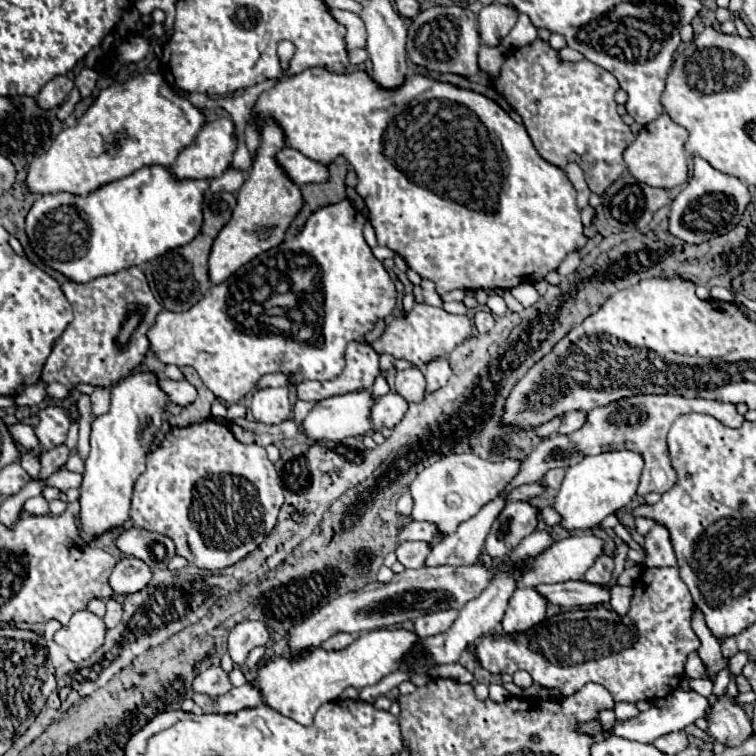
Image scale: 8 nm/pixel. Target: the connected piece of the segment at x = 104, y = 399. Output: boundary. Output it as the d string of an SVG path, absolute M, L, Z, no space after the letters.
M96 388L90 394L90 400L92 400L92 414L94 416L102 416L104 412L108 412L108 408L110 408L110 392L106 388Z

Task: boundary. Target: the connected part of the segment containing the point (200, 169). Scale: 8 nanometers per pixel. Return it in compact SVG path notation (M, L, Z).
M220 118L214 120L210 124L204 124L198 132L198 140L194 140L196 144L186 146L174 166L170 166L170 172L174 178L178 180L210 180L210 178L218 178L222 176L222 172L230 166L232 156L236 152L236 136L234 136L234 126L228 118Z

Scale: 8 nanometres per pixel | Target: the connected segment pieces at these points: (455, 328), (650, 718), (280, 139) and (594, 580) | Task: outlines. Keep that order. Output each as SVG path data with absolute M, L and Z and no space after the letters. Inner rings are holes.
M414 304L406 318L396 316L384 330L384 334L372 344L376 352L388 352L394 358L404 358L414 366L424 366L434 358L446 358L458 344L462 344L472 332L472 324L468 316L454 316L444 312L442 308L434 308L428 304Z
M674 690L668 698L666 698L666 706L664 708L656 708L652 706L650 710L646 712L640 712L638 716L634 718L628 718L628 720L616 720L610 734L612 736L620 736L620 738L626 738L626 740L636 740L636 742L642 742L642 744L652 744L656 738L664 736L664 734L670 734L674 730L682 730L684 726L692 724L696 718L702 718L706 716L708 712L708 700L702 698L700 694L696 692L686 692L686 690Z
M272 120L264 124L262 128L262 140L260 140L260 150L258 158L250 170L250 178L242 184L240 194L238 194L238 204L232 212L230 222L220 230L212 244L212 252L208 258L208 276L212 286L222 284L226 278L230 278L240 266L256 258L258 254L278 246L284 240L284 234L294 220L294 216L302 208L302 194L300 188L280 172L280 166L274 160L274 154L286 148L284 144L284 134Z
M600 556L600 560L596 560L596 564L586 572L584 580L590 582L590 584L600 584L600 586L606 586L612 578L612 572L614 572L614 560L610 556Z

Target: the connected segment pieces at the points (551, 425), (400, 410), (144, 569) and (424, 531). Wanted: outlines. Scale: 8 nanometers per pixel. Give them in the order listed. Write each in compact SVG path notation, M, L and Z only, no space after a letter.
M562 416L555 417L549 422L537 428L537 434L540 437L548 437L552 433L558 432L558 428L562 424Z
M390 392L382 398L376 398L372 406L372 426L394 428L404 418L406 412L408 412L408 402L400 394Z
M122 558L120 562L116 562L110 574L110 586L116 594L132 594L144 590L150 578L152 572L146 562L138 558Z
M408 522L400 528L398 532L398 540L432 540L436 536L436 528L432 528L432 524L428 522Z

